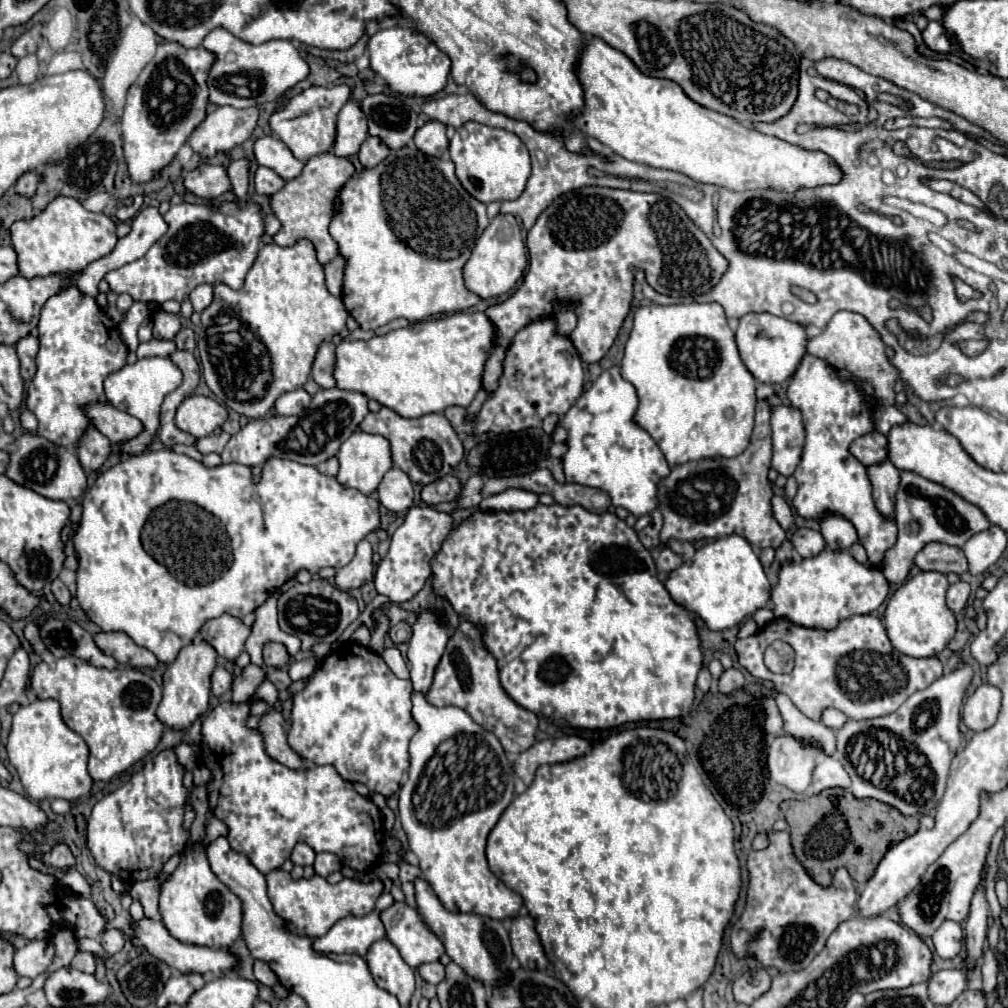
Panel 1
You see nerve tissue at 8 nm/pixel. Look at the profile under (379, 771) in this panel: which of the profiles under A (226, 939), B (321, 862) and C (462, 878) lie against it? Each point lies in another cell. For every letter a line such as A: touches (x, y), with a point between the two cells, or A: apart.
A: apart
B: apart
C: touches (413, 734)

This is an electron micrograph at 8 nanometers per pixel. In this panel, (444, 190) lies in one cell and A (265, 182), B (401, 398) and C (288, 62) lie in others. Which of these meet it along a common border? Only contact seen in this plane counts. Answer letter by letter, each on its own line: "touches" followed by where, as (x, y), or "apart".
A: apart
B: touches (442, 315)
C: apart

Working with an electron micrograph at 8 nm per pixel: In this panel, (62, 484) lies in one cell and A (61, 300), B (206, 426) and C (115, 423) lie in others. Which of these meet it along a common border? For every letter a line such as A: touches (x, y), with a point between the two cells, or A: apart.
A: touches (53, 441)
B: apart
C: apart

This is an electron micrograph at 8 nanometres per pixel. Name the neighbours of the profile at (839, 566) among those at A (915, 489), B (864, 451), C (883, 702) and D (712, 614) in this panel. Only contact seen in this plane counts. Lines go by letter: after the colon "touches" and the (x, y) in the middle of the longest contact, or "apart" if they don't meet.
A: touches (884, 576)
B: apart
C: touches (818, 627)
D: touches (769, 594)

